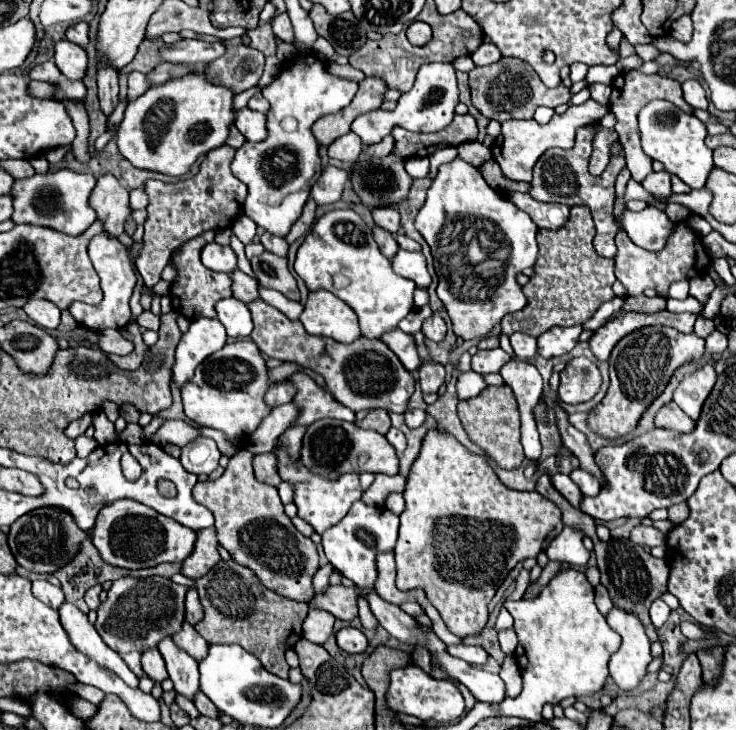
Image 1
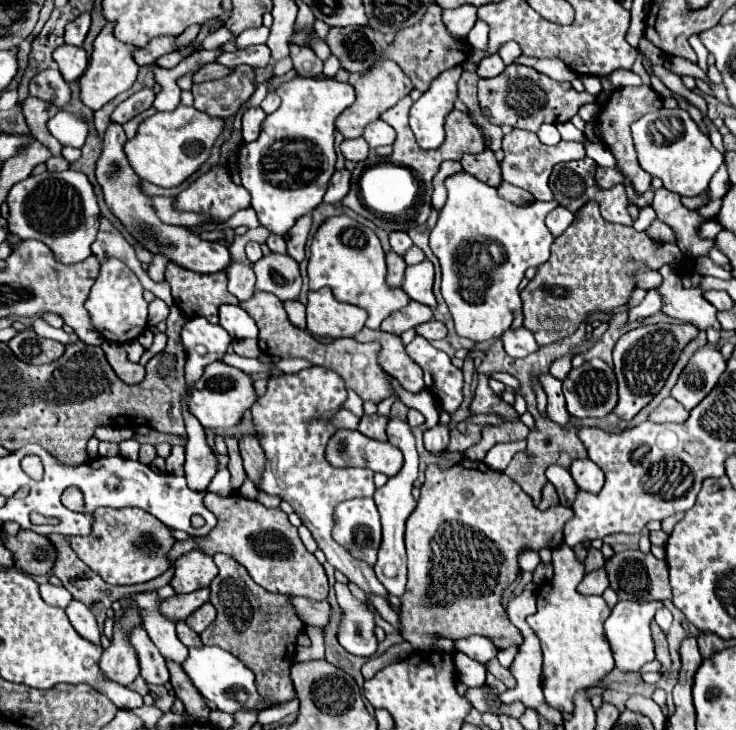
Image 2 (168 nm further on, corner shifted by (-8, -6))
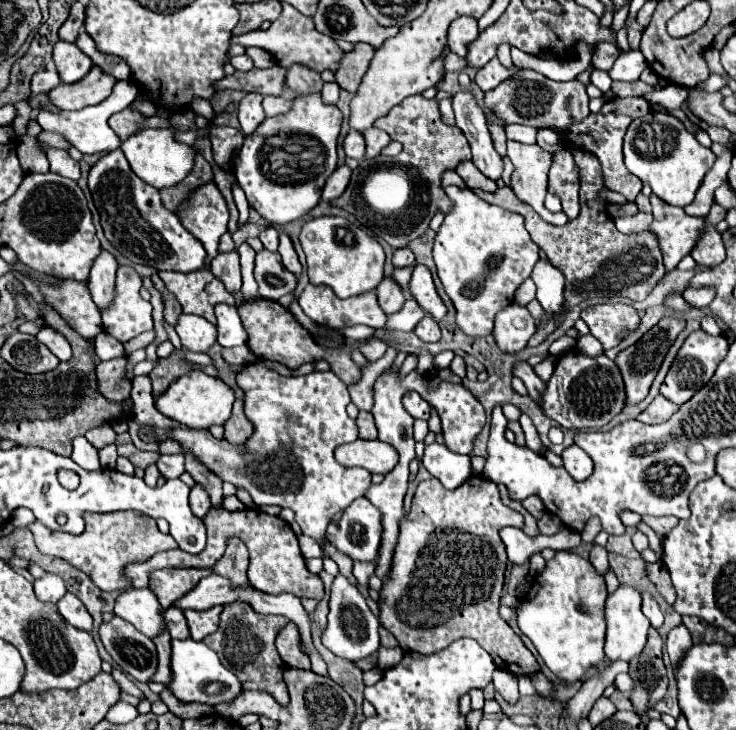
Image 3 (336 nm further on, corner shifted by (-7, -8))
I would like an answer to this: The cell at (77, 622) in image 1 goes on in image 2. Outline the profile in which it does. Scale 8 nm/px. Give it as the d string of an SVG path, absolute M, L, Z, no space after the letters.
M72 600L70 606L66 608L66 614L68 614L68 618L70 618L70 624L74 626L74 630L76 630L82 638L86 638L88 642L94 642L96 646L102 646L96 618L94 618L94 614L88 610L88 606L84 606L82 602Z

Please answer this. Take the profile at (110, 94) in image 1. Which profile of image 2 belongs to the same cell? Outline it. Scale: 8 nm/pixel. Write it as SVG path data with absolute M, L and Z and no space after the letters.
M110 122L104 132L102 156L96 164L98 166L96 176L104 190L106 204L116 214L116 218L126 226L126 230L132 234L132 238L138 244L142 244L144 248L148 248L154 254L156 254L156 250L164 250L164 254L168 254L168 258L172 258L172 262L176 262L188 270L200 272L200 274L214 274L214 272L226 270L232 262L232 256L224 244L204 242L198 238L196 232L190 232L184 226L168 226L156 218L150 198L140 190L140 178L136 176L136 172L132 170L132 166L126 160L126 154L122 150L124 142L126 142L126 136L124 136L122 126L116 122Z

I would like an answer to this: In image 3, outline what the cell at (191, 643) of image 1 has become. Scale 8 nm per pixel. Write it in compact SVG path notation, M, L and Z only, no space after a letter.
M169 606L165 610L165 622L167 622L167 630L169 630L171 638L181 638L181 640L189 638L189 628L187 628L187 622L185 622L181 608Z

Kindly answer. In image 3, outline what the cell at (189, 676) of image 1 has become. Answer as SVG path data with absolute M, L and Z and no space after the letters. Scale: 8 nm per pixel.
M127 588L125 592L121 592L117 596L115 612L149 638L165 630L165 610L159 608L159 602L155 600L155 594L149 588Z

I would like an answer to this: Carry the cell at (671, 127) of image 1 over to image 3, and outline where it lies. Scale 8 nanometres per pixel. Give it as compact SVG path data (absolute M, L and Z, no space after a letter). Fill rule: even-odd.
M649 112L629 124L623 142L623 160L631 174L635 174L643 184L649 184L653 194L671 206L687 206L693 202L703 176L715 162L715 154L701 146L695 136L671 114ZM639 140L645 140L641 146Z

